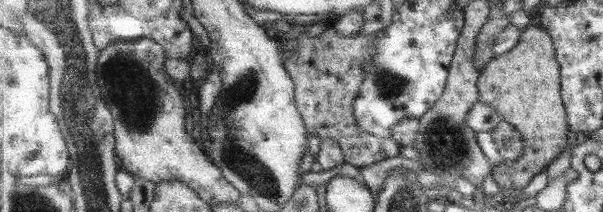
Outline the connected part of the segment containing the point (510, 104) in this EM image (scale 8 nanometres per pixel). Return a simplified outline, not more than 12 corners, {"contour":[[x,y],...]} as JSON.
{"contour":[[522,22],[519,44],[478,78],[523,154],[495,172],[522,189],[569,134],[554,38]]}

